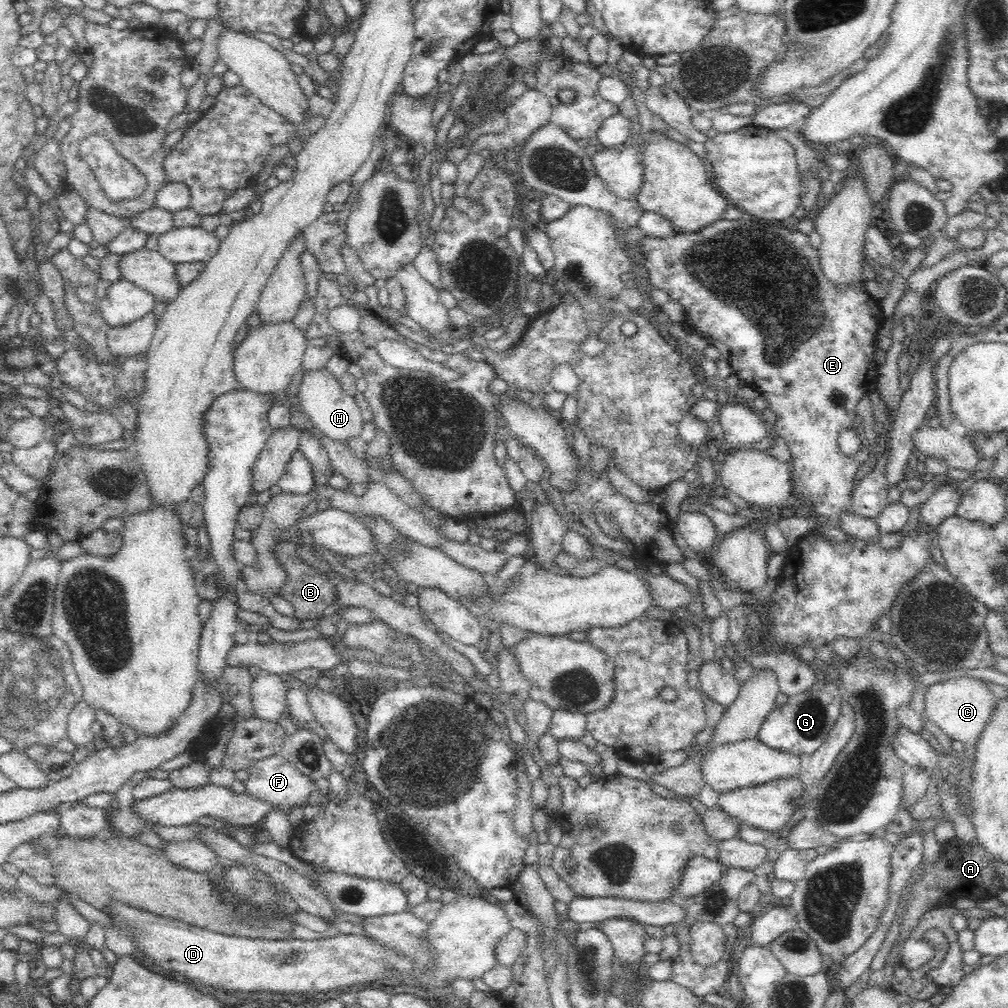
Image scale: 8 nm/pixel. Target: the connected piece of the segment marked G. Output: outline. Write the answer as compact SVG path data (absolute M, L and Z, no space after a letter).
M834 675L834 680L830 678L828 682L817 680L808 690L788 697L787 702L781 707L775 706L762 722L757 738L766 746L776 750L796 755L812 755L824 744L828 732L836 724L841 712L840 704L842 704L842 695L836 676Z

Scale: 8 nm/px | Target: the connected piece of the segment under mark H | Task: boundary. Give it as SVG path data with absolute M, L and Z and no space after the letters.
M326 368L318 370L305 370L302 384L300 384L300 409L310 417L311 423L326 438L341 442L348 447L350 438L358 438L364 428L364 417L362 411L353 397L344 392L339 380L332 376Z

